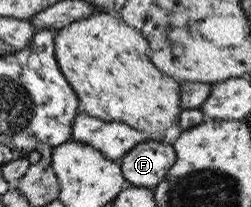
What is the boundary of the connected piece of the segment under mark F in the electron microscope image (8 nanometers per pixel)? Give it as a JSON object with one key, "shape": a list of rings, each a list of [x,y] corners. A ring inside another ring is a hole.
{"shape":[[[144,139],[142,142],[133,145],[118,160],[118,163],[121,167],[122,177],[132,186],[152,188],[163,180],[164,174],[168,171],[172,163],[174,163],[174,160],[175,151],[171,145],[158,140]]]}

